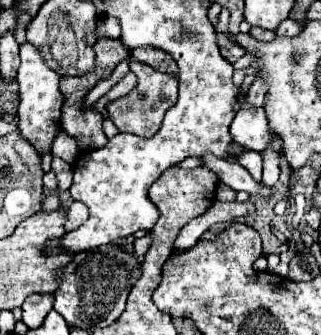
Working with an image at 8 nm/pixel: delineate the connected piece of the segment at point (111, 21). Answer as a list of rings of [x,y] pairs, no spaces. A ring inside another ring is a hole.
[[[104,18],[96,26],[96,36],[110,36],[110,38],[120,38],[120,20],[118,18]]]

